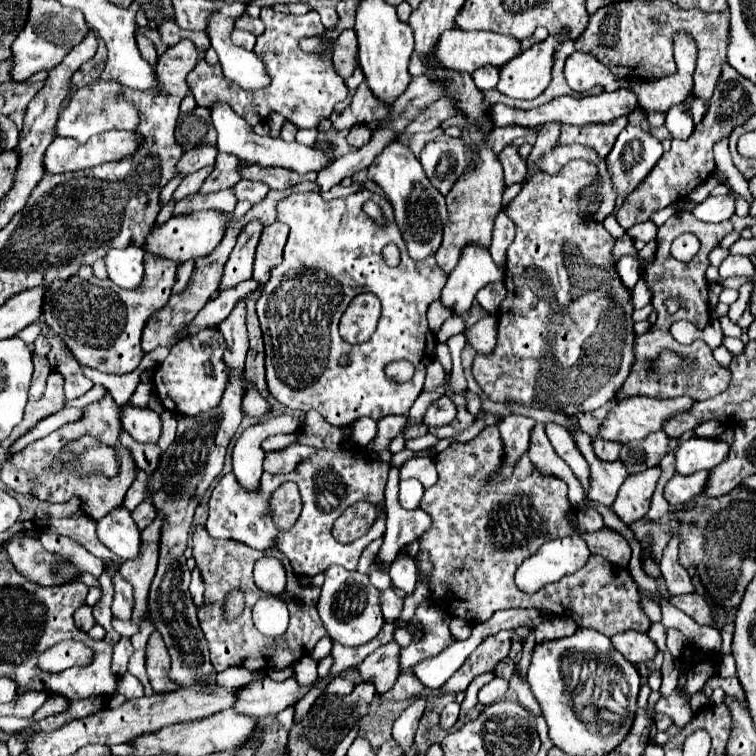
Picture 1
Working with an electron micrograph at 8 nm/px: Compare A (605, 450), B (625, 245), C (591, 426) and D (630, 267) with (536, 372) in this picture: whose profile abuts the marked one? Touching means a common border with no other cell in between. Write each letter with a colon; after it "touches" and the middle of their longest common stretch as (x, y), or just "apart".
A: apart
B: touches (613, 250)
C: touches (592, 410)
D: touches (619, 276)

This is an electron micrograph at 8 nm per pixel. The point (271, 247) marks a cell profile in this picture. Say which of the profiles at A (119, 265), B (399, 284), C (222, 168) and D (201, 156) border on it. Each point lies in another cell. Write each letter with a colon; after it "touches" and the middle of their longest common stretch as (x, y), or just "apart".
A: apart
B: touches (283, 250)
C: apart
D: apart

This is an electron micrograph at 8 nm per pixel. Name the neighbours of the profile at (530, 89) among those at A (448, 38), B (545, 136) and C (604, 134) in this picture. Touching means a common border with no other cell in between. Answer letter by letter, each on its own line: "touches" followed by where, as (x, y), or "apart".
A: touches (510, 59)
B: apart
C: apart

